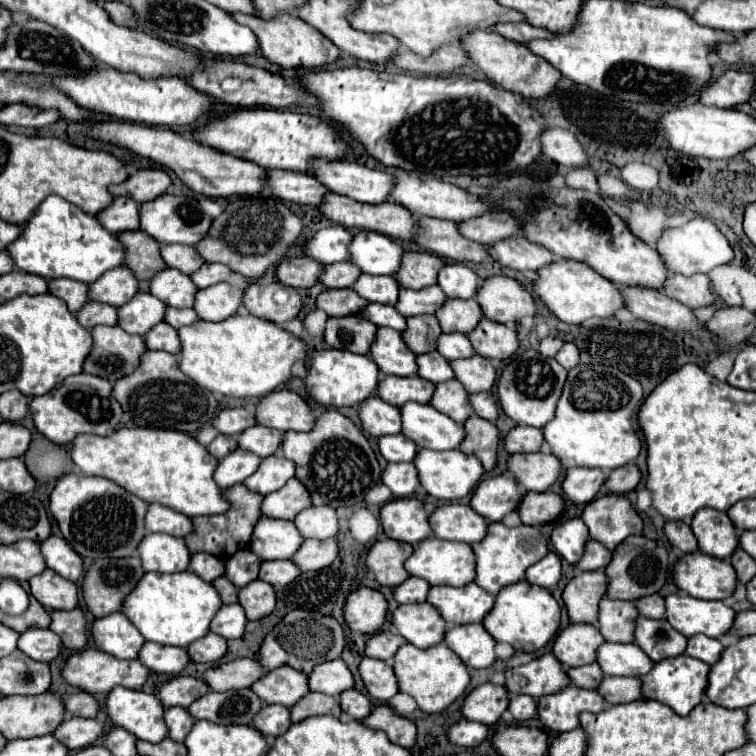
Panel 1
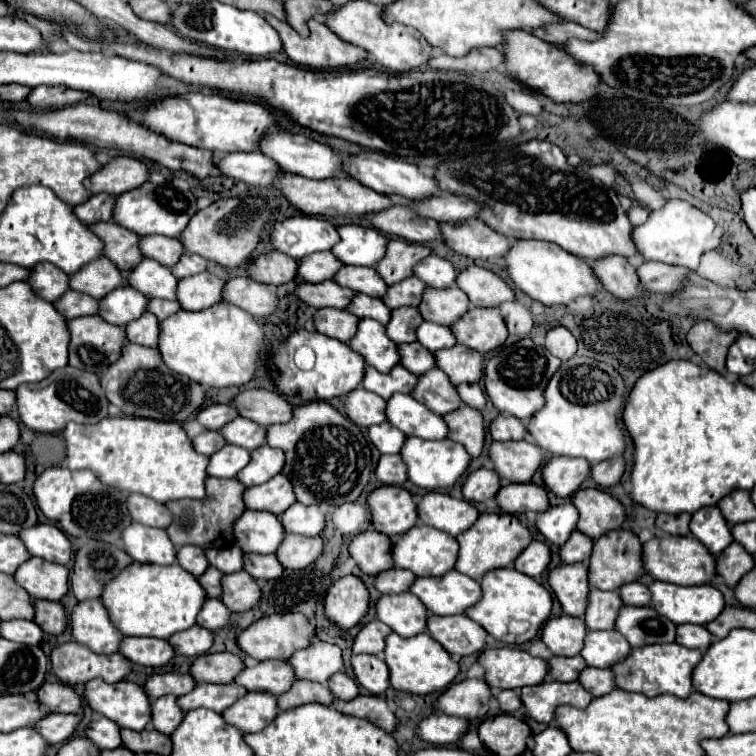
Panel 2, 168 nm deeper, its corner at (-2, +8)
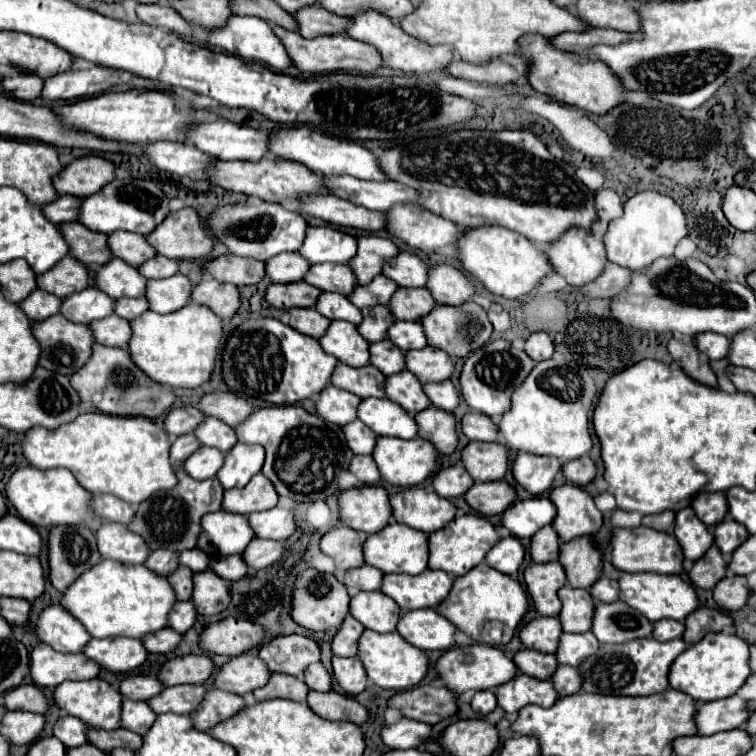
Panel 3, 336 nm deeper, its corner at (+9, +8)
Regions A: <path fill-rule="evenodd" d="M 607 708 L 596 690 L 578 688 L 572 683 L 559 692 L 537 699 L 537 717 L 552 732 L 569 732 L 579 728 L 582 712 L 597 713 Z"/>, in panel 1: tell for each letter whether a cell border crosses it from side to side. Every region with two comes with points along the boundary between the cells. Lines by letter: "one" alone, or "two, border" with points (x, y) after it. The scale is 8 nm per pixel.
A: one

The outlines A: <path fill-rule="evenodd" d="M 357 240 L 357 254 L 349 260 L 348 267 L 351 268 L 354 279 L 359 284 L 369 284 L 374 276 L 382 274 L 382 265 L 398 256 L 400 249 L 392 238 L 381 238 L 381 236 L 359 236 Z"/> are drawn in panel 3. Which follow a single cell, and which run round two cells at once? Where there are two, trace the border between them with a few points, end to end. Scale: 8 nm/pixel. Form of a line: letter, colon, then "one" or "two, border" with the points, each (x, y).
A: one

